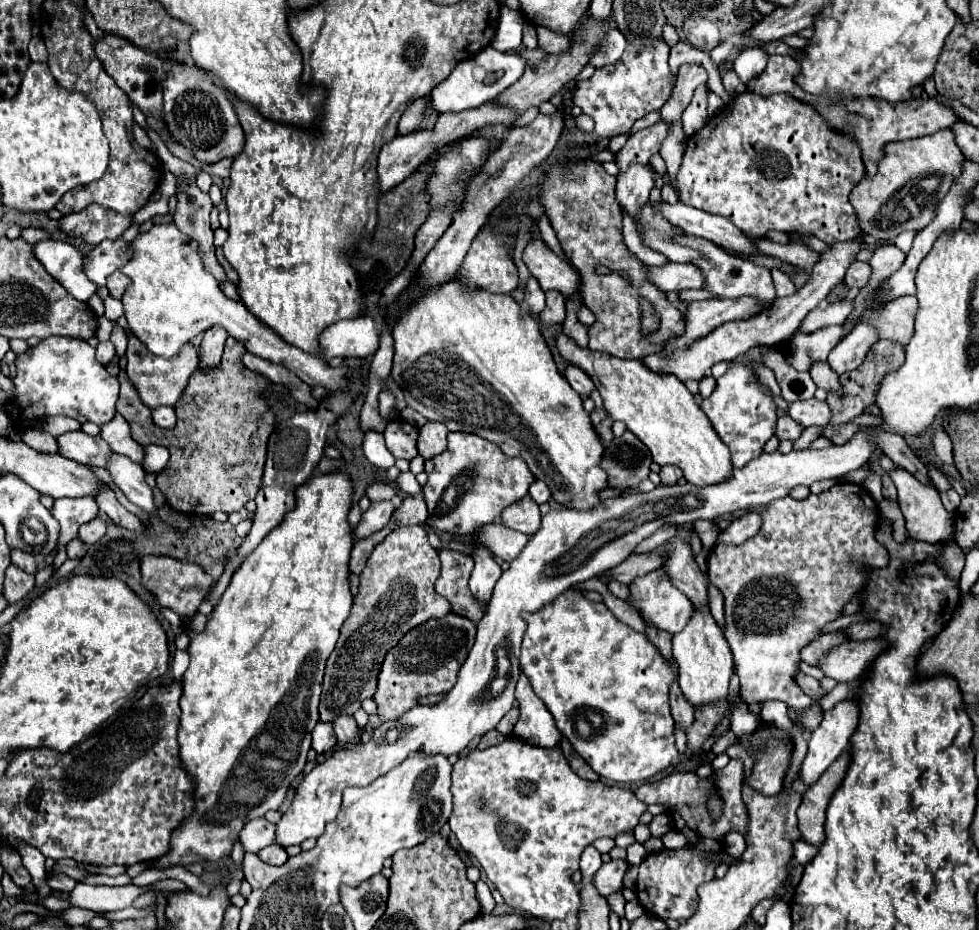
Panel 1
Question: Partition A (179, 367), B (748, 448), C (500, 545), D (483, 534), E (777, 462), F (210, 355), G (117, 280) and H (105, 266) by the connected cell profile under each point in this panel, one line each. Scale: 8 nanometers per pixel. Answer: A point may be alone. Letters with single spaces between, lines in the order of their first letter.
A
B
C D
E
F
G
H

